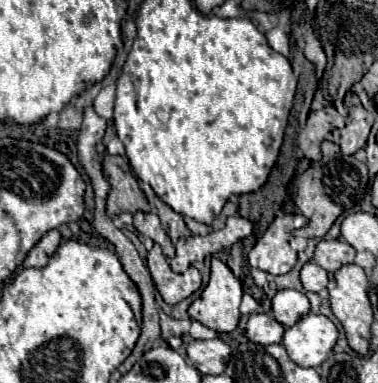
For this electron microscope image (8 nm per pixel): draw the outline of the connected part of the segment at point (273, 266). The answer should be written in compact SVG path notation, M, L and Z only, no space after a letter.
M277 210L267 232L249 252L249 264L269 274L287 274L297 262L297 252L289 246L289 237L293 230L302 228L307 223L308 219L302 214Z

